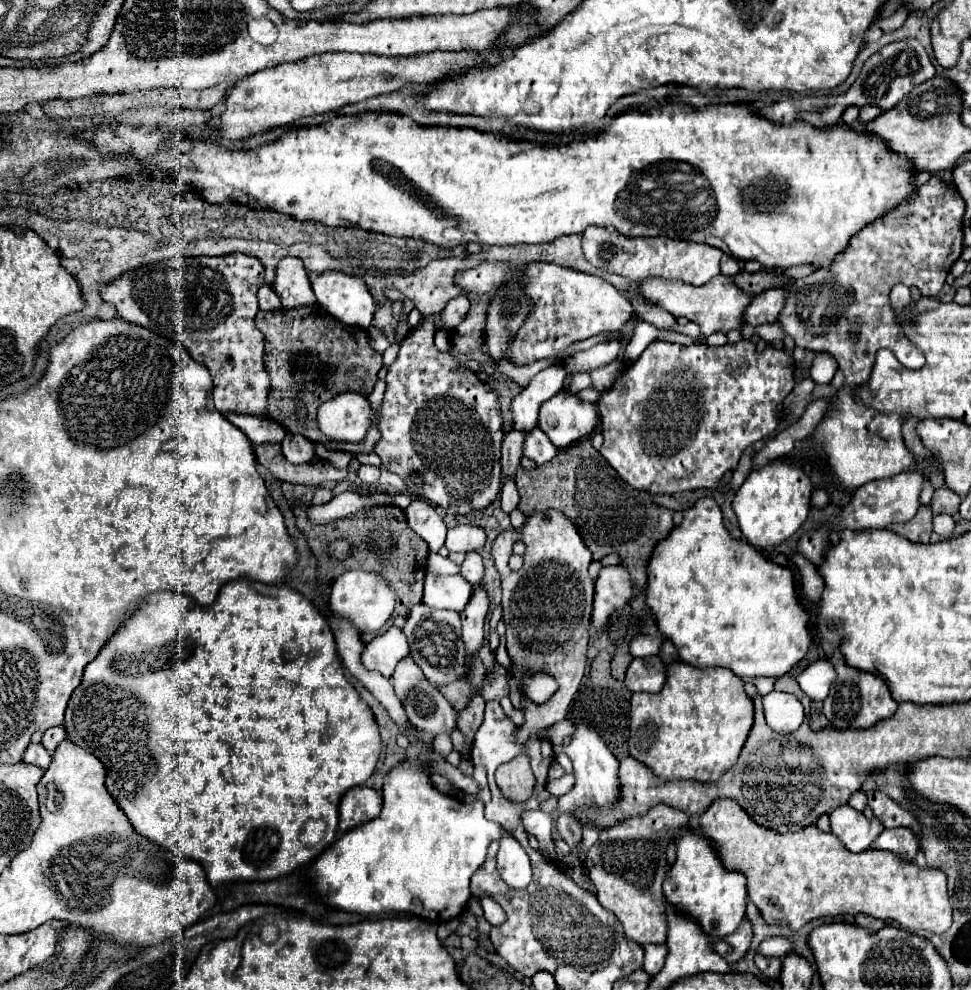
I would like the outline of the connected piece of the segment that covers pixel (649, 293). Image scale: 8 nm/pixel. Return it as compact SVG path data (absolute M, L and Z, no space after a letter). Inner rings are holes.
M718 274L712 278L712 282L694 288L692 284L676 282L676 280L662 280L662 278L648 278L640 284L638 292L650 300L652 304L658 304L660 308L668 310L672 316L684 316L690 322L696 322L702 330L704 336L710 336L714 332L724 332L728 334L734 328L740 328L744 324L744 310L748 308L748 302L752 302L750 294L744 294L730 276Z

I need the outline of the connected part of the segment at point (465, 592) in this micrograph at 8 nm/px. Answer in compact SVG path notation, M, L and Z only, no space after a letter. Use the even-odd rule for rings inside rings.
M426 574L424 580L426 582L424 582L422 602L432 608L448 608L462 612L474 590L474 586L468 580L464 580L460 574L454 576Z

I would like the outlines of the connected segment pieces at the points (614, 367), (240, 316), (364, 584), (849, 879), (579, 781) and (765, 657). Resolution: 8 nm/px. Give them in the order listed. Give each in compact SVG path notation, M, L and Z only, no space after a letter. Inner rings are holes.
M616 358L614 362L602 366L602 368L596 368L596 370L588 370L594 386L598 388L598 392L606 392L608 390L608 384L612 386L612 382L618 378L618 374L622 372L622 358Z
M228 254L228 256L198 256L198 258L184 258L184 260L160 260L148 266L140 266L136 270L124 272L120 278L102 284L98 288L100 298L116 306L120 318L140 324L148 330L154 330L160 336L176 338L194 360L202 360L210 370L214 382L214 402L216 408L226 414L230 410L242 414L264 416L266 414L266 400L268 400L268 372L264 370L262 356L264 356L264 336L254 324L258 314L258 300L256 292L264 286L264 268L260 260L246 256L246 254Z
M352 570L352 572L344 572L342 576L338 576L332 582L330 606L332 606L334 614L344 616L352 624L356 624L356 628L360 632L380 630L384 626L384 622L390 618L390 614L394 610L394 604L396 604L396 594L392 594L392 588L376 572Z
M734 800L714 802L706 810L706 814L702 814L698 830L712 842L712 846L718 852L718 858L722 860L722 866L726 866L730 872L742 872L746 876L746 892L750 900L758 906L766 924L788 926L790 930L798 930L814 918L840 914L868 914L884 922L898 922L902 928L910 932L928 930L934 934L942 934L952 924L952 906L948 902L944 872L928 868L920 870L916 864L904 862L892 852L872 850L852 854L844 846L840 846L840 840L836 840L834 834L820 832L816 826L808 826L782 836L754 824L752 818Z
M576 722L576 732L572 736L572 742L568 745L560 744L553 747L555 755L564 753L574 764L574 778L576 784L574 788L558 800L558 814L562 812L572 812L576 806L610 806L616 802L620 794L620 782L618 782L618 760L616 756L608 750L608 746L602 742L598 732L588 724L588 722Z
M702 498L698 500L692 508L688 508L684 512L684 520L672 528L672 534L668 534L668 538L664 538L664 542L656 544L656 550L652 552L652 562L648 562L648 586L646 586L646 606L652 612L652 616L656 618L656 624L660 628L660 632L676 646L678 656L682 662L696 666L696 668L708 668L708 666L722 666L732 670L736 676L740 678L756 678L756 676L784 676L786 672L792 670L794 664L800 662L800 658L808 652L810 648L810 630L808 630L808 622L810 616L808 612L802 608L802 604L796 598L796 590L794 590L794 576L788 568L778 566L774 562L770 562L768 558L764 558L752 544L744 542L742 538L734 538L722 524L722 512L718 508L718 504L712 498Z

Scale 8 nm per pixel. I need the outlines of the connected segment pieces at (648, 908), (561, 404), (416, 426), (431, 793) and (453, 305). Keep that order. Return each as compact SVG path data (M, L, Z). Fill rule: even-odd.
M654 806L646 816L630 818L614 828L600 832L598 842L586 856L586 870L594 886L598 888L598 902L606 906L622 922L630 940L644 944L664 944L668 936L662 882L668 872L666 850L670 842L676 842L690 828L688 814L670 808Z
M560 390L556 396L542 404L538 426L558 448L568 448L580 438L590 436L598 420L600 416L596 404Z
M424 318L400 344L398 358L388 368L386 394L382 404L380 432L382 438L376 442L374 452L382 458L382 466L398 474L408 490L434 506L442 506L452 516L468 516L470 512L486 510L500 492L502 486L502 466L500 466L500 446L502 446L502 412L496 392L482 382L472 370L462 368L456 356L442 354L434 346L434 320ZM448 396L448 404L438 404L438 400ZM418 472L424 478L422 488L414 488L410 474Z
M420 756L406 758L404 762L394 766L384 778L382 814L372 822L348 830L318 856L318 860L310 868L310 876L314 880L314 888L320 894L328 894L334 888L334 896L328 898L332 906L344 912L360 914L406 912L430 922L438 922L444 912L446 922L458 918L470 898L470 878L484 864L492 841L500 842L498 872L502 880L512 888L526 888L530 884L532 868L524 848L508 832L504 832L499 824L486 820L484 804L480 800L464 804L452 796L440 794L430 780L428 768L428 760L420 762Z
M460 294L460 296L456 296L452 302L448 302L448 306L442 310L442 326L446 326L446 328L456 328L464 318L466 318L466 314L468 314L468 310L470 310L470 300L464 296L464 294Z

